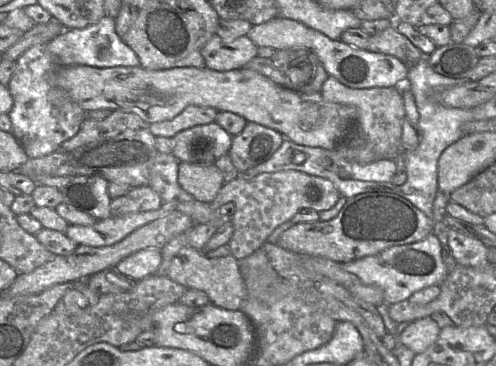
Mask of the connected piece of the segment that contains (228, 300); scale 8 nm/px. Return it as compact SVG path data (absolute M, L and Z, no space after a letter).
M187 245L173 257L167 276L187 289L205 292L210 303L224 309L239 310L246 297L246 285L243 282L240 264L232 255L208 258L203 255L202 251Z

